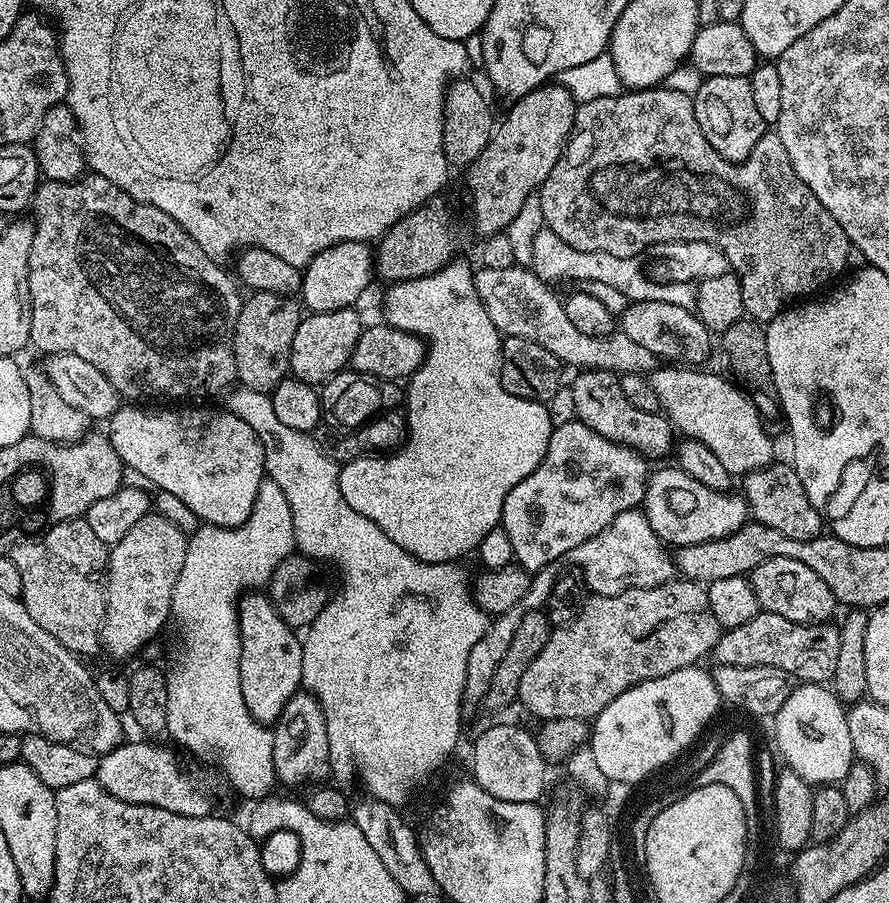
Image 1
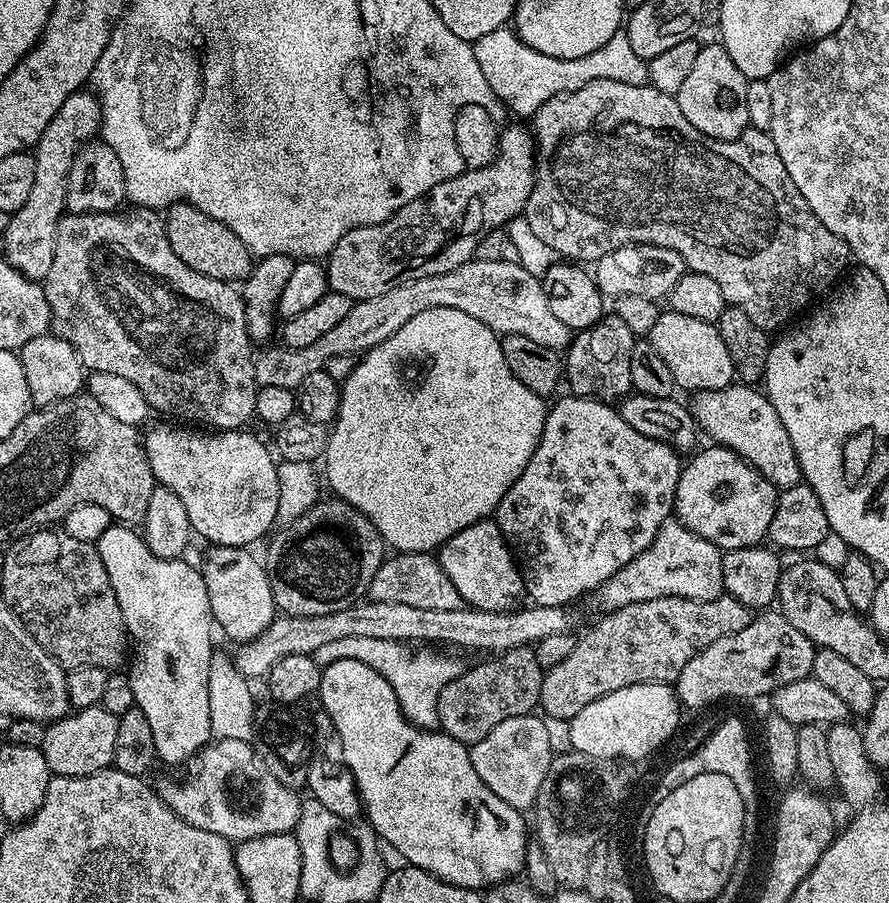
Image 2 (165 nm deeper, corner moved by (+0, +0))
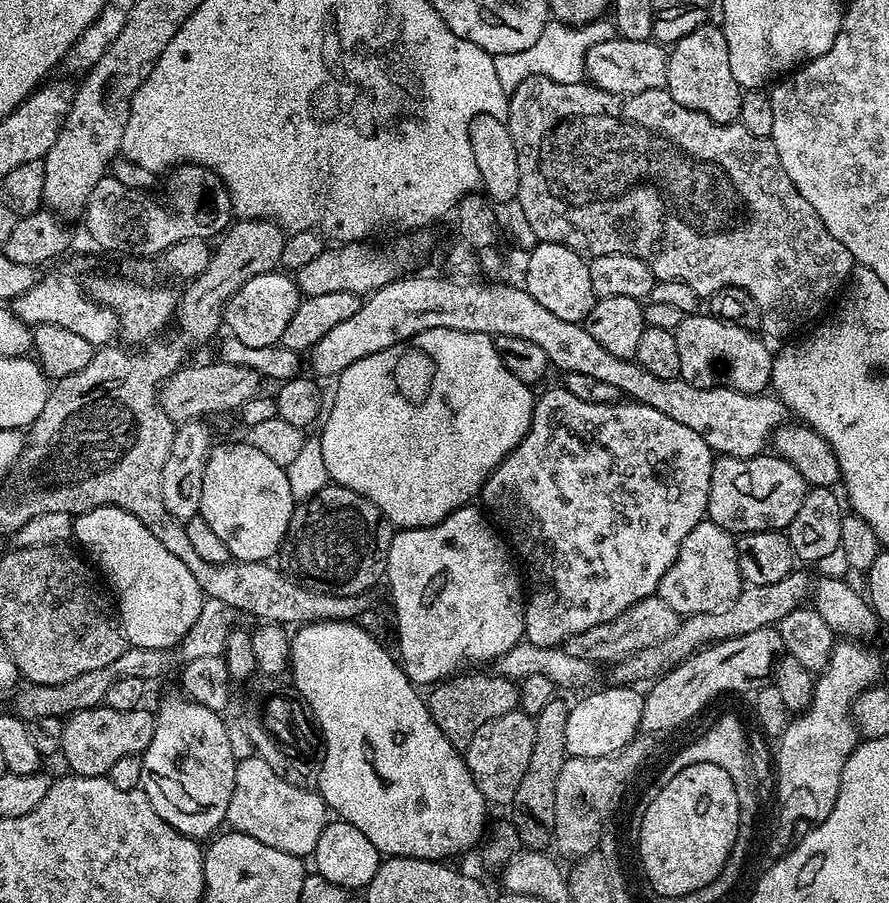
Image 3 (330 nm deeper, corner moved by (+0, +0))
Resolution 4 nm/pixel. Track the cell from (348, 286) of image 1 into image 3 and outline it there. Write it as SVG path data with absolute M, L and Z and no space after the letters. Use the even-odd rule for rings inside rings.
M277 270L258 274L258 278L250 278L242 290L233 294L222 309L222 324L238 342L246 342L246 346L279 345L282 330L286 330L294 310L298 310L301 302L300 287L287 271Z

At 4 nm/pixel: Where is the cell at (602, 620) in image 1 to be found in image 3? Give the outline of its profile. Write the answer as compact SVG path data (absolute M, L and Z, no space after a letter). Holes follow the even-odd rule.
M794 570L778 582L770 582L770 586L758 586L757 584L745 586L738 594L734 606L729 606L727 610L718 610L715 614L694 614L683 617L678 630L674 630L670 638L646 650L638 650L633 656L627 656L624 660L615 661L611 665L613 676L618 679L615 681L624 684L635 683L634 680L647 679L646 681L649 681L709 645L717 644L721 640L738 638L752 630L762 630L763 627L779 625L780 620L786 618L786 614L790 614L794 609L801 607L807 601L804 599L807 596L809 599L813 591L813 577L810 578L800 571Z

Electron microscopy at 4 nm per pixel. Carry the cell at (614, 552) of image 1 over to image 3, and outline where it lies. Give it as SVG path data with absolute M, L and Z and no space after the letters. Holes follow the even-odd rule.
M707 518L700 520L690 534L686 534L686 539L682 541L682 546L678 550L678 558L662 574L658 594L662 602L670 602L670 607L680 613L681 617L693 616L694 614L715 614L718 610L727 610L729 606L734 606L738 594L745 587L742 574L738 570L738 554L736 553L736 540L733 533L722 530L712 520Z

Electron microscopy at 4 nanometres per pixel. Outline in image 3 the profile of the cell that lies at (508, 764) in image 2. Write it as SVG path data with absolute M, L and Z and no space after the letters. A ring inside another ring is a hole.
M517 710L502 714L502 718L494 718L494 722L486 722L486 726L479 728L474 738L470 738L466 746L468 769L478 790L482 790L485 800L493 805L511 805L514 790L518 790L518 782L522 782L522 774L526 774L534 750L535 725L533 717Z

